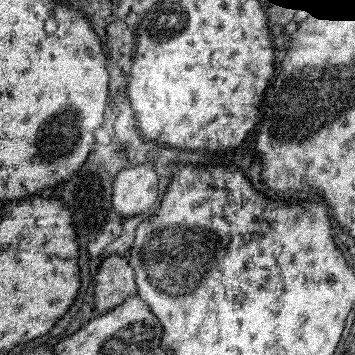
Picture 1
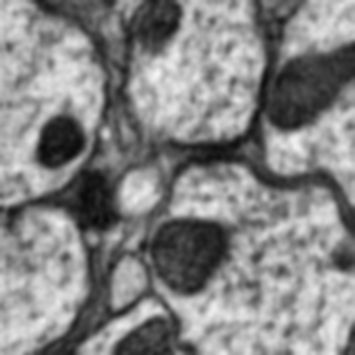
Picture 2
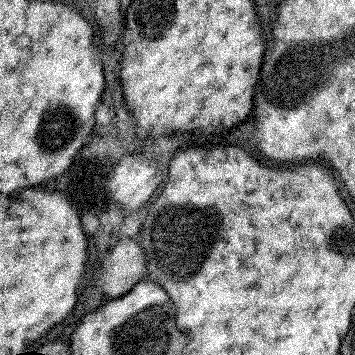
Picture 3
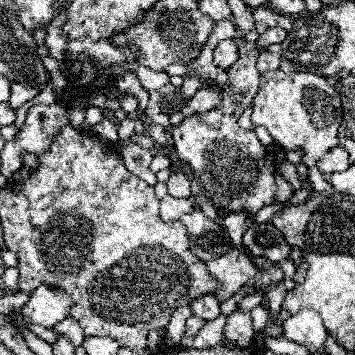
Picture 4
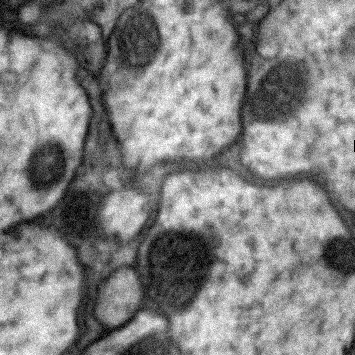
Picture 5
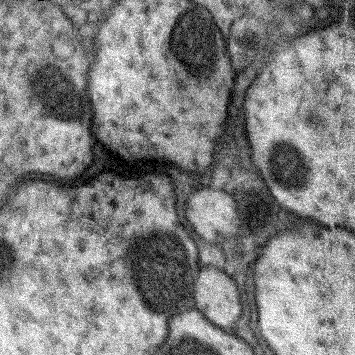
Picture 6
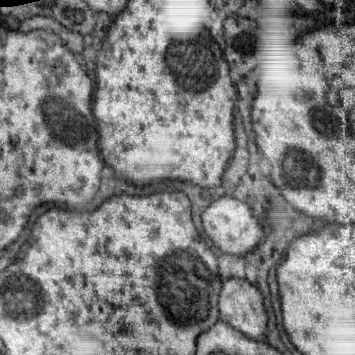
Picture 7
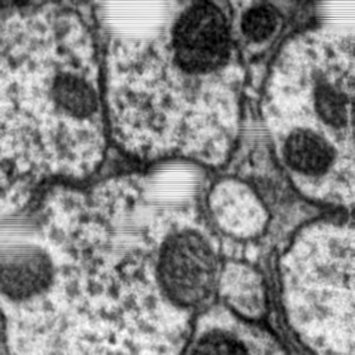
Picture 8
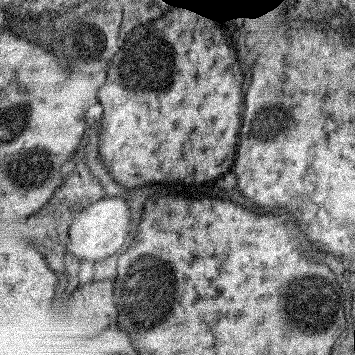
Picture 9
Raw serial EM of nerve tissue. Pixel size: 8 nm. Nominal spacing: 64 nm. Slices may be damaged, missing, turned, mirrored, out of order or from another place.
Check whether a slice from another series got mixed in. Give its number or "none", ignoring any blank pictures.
4

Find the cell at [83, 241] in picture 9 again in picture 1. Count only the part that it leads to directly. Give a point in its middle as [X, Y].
[134, 190]

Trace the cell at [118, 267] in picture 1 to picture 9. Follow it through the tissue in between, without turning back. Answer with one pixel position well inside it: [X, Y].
[90, 311]

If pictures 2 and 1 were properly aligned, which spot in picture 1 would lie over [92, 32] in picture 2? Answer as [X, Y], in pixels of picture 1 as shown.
[96, 32]

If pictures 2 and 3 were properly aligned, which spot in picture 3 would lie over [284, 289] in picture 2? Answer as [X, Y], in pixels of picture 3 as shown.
[283, 272]

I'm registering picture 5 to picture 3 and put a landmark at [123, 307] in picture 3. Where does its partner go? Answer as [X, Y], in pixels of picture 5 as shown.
[127, 335]

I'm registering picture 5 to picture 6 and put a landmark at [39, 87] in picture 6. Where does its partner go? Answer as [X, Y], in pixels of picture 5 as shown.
[292, 87]

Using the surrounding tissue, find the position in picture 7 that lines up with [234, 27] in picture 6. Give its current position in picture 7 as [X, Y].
[229, 36]

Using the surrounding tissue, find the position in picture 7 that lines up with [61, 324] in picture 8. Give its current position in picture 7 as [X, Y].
[65, 351]

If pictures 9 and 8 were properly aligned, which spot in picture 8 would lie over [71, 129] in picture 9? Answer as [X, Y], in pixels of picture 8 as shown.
[273, 111]

